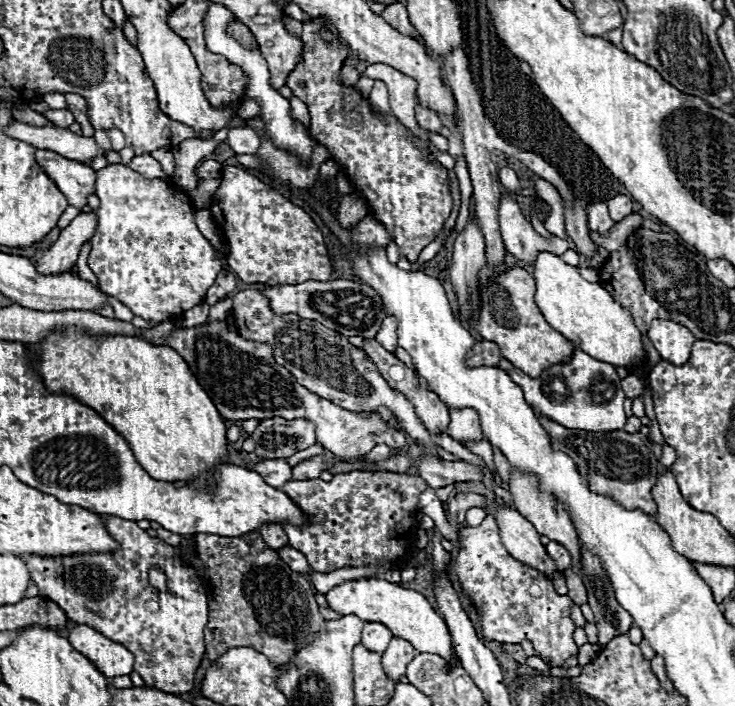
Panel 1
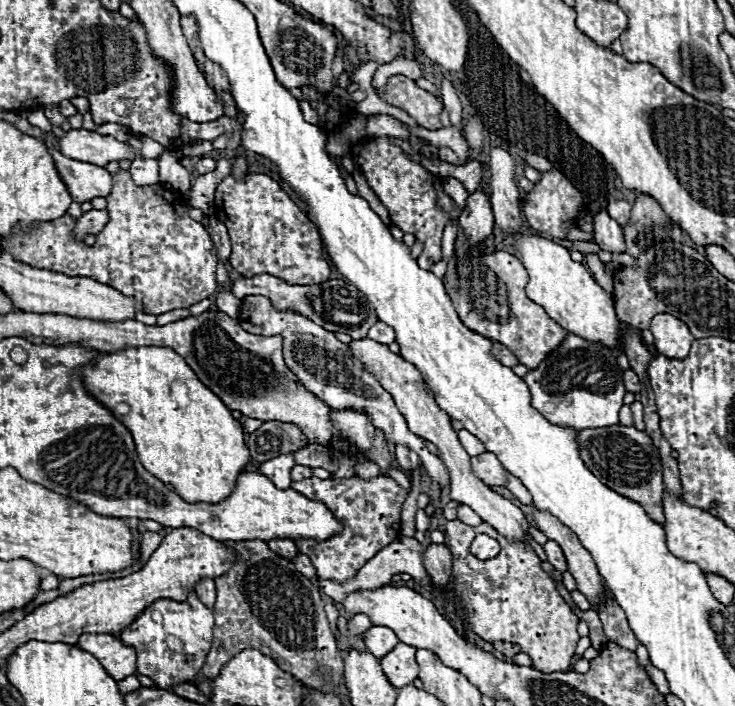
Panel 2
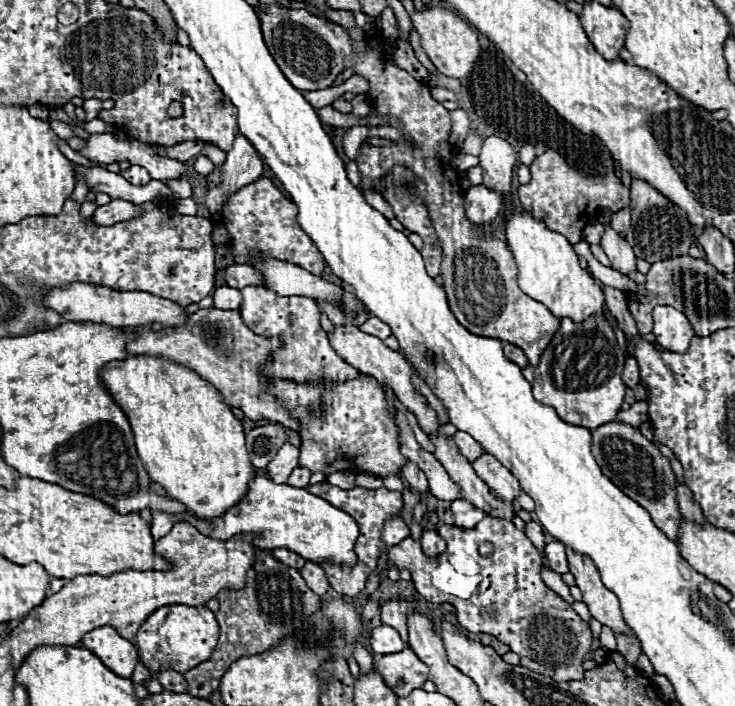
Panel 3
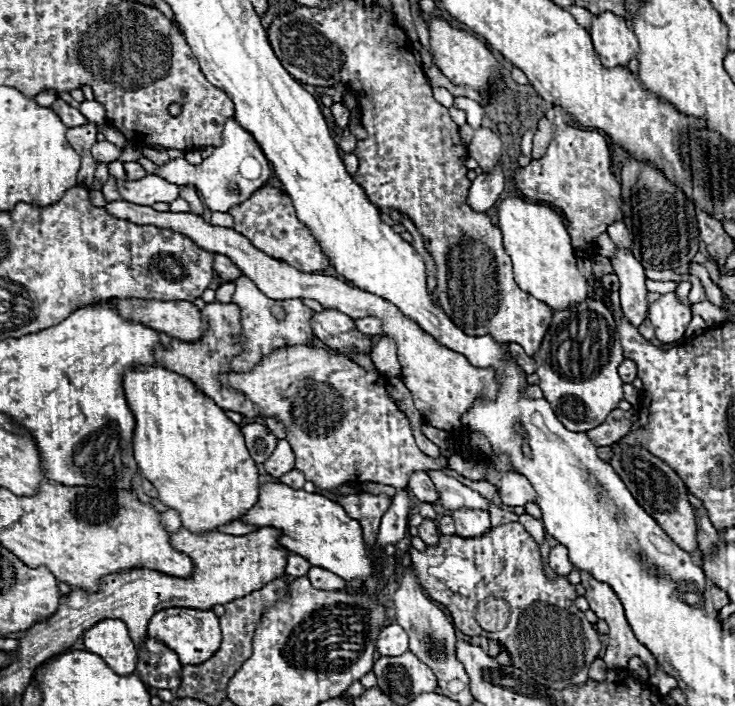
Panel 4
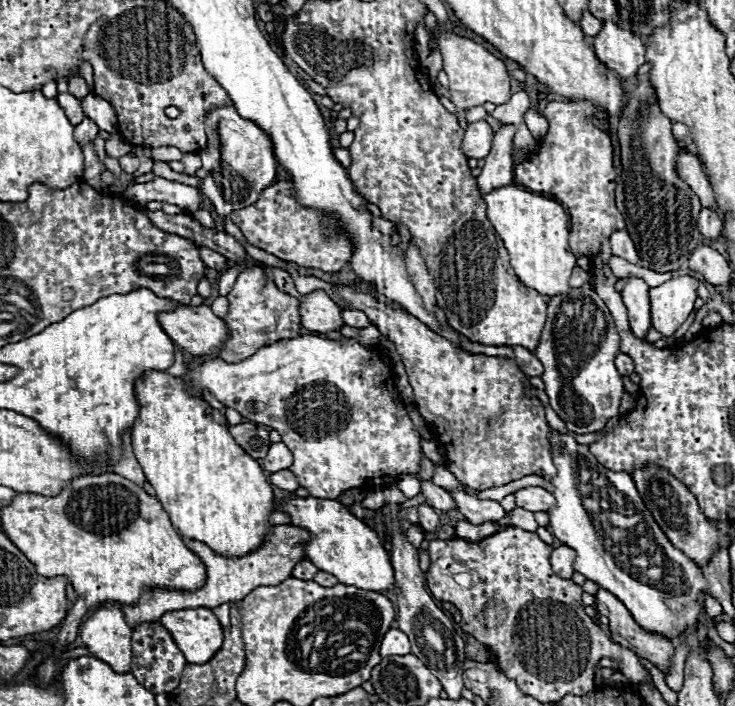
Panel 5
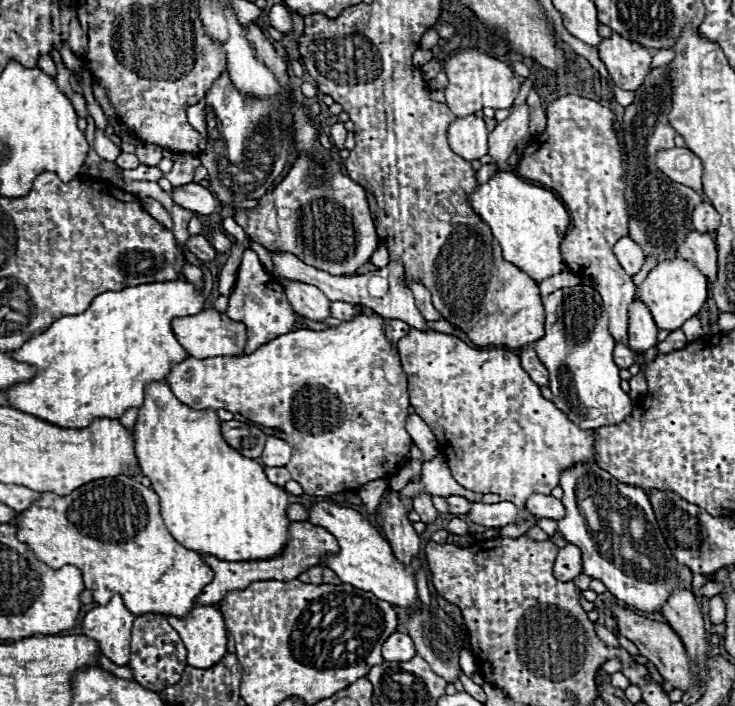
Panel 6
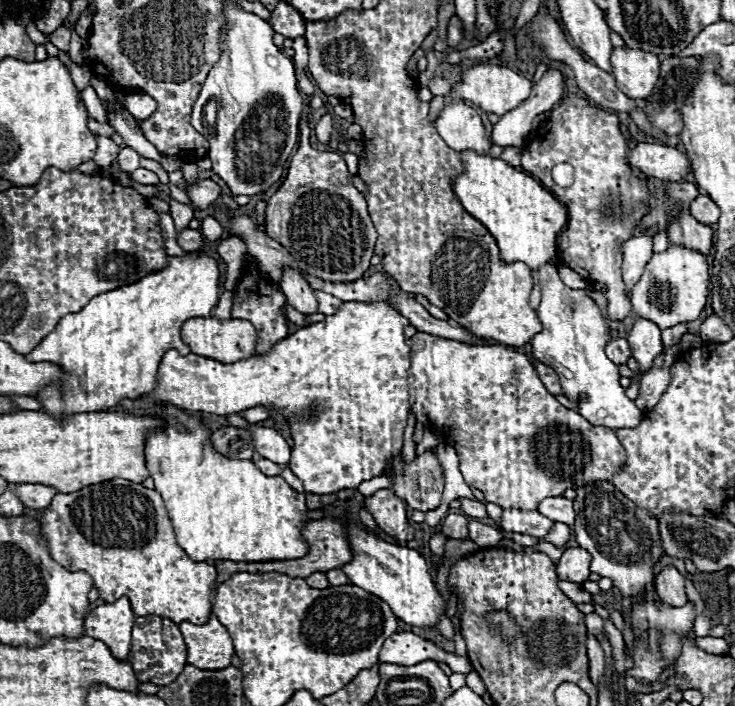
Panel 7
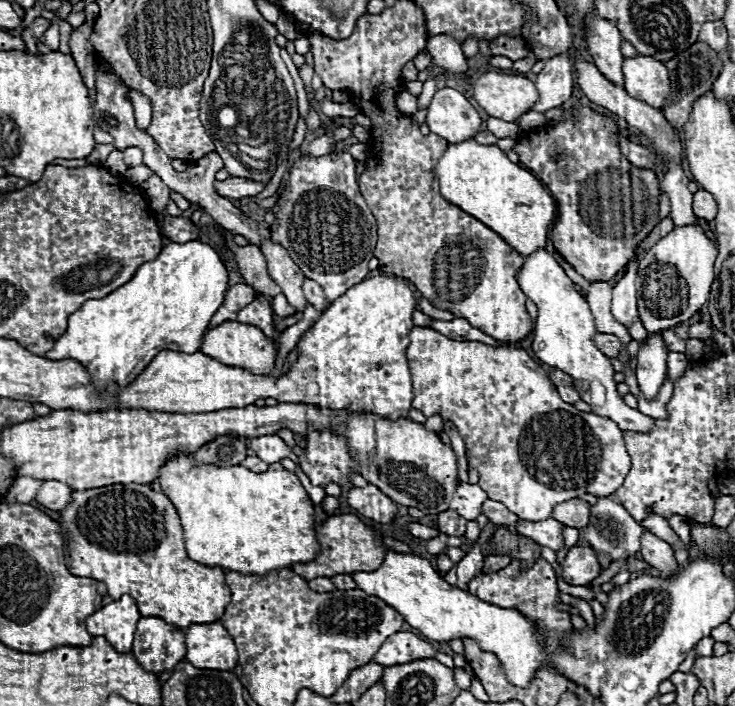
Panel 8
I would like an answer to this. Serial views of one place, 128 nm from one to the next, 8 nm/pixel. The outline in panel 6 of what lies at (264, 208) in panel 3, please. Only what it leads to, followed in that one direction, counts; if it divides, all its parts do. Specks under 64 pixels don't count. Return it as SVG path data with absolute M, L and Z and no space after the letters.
M298 158L286 178L272 192L262 196L256 208L238 210L232 218L244 228L250 240L262 244L270 252L290 252L304 264L334 276L352 274L364 266L378 248L366 192L360 184L344 176L334 160L324 160L322 166L326 170L326 184L318 186L308 176L310 160Z

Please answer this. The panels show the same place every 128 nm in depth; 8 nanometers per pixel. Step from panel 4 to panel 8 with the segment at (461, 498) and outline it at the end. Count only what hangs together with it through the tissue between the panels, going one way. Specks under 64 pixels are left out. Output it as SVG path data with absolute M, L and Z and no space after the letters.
M546 518L538 522L518 520L516 530L518 534L532 538L540 546L548 546L552 550L562 548L562 524L558 524L554 518Z

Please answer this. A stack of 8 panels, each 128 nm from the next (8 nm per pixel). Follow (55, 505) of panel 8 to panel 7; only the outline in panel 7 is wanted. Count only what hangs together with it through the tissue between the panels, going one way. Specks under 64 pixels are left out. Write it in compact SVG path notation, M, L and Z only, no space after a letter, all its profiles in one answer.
M16 484L14 488L14 494L20 498L20 502L26 508L34 508L34 510L46 508L50 500L56 496L56 492L58 492L56 488L44 484Z

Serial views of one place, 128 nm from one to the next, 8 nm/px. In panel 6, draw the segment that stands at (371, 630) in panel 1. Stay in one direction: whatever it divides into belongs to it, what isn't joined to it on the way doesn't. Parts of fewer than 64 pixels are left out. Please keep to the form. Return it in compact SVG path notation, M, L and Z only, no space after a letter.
M394 632L382 646L382 656L384 660L394 660L394 662L406 662L416 656L414 644L408 634L404 632Z

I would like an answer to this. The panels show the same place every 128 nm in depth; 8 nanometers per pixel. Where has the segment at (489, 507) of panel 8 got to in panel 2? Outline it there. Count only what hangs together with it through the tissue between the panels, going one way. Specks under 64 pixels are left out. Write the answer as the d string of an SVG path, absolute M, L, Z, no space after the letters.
M398 444L398 446L394 448L394 452L396 452L396 462L398 462L398 466L400 466L404 472L414 472L414 470L420 466L416 452L410 450L408 446L400 446L400 444Z

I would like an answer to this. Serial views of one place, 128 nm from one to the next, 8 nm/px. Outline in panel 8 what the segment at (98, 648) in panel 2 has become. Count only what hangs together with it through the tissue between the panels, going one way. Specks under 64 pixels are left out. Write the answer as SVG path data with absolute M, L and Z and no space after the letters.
M124 594L120 600L110 602L88 616L86 628L92 636L104 636L118 652L130 652L138 620L140 612L136 608L136 602Z

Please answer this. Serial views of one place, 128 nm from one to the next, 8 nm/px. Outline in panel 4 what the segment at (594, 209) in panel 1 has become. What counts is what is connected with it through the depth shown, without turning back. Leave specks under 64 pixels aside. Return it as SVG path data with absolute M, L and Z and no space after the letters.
M616 248L612 256L612 266L616 276L620 278L620 302L624 316L634 324L640 326L648 312L646 302L646 286L644 286L644 268L632 256L632 252L624 248Z

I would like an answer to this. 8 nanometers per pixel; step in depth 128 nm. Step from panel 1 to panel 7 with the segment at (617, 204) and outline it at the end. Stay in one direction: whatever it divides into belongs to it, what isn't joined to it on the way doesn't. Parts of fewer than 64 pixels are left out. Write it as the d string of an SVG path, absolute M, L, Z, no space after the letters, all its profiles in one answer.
M634 236L622 244L622 274L626 282L626 290L630 292L634 284L642 276L642 268L652 256L652 236Z

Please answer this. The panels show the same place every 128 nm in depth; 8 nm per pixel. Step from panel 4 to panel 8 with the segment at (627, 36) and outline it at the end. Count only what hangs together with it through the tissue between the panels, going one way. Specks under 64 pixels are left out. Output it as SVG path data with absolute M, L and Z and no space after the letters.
M634 56L624 58L622 62L624 74L624 90L636 98L646 102L652 108L662 108L666 102L666 94L670 90L670 80L666 66L652 56Z

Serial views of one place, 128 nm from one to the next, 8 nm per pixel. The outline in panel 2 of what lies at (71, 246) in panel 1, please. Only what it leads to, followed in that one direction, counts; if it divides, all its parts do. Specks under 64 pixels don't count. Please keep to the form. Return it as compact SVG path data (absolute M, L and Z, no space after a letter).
M90 210L90 212L84 212L76 224L74 224L74 230L72 230L72 236L74 240L82 240L86 238L88 234L98 234L108 222L108 212L106 210Z

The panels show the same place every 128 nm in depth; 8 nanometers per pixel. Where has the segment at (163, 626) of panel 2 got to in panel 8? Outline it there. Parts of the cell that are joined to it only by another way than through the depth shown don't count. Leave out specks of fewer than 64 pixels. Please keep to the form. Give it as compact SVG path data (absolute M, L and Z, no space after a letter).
M220 622L190 624L186 630L186 660L196 668L234 670L238 662L232 636Z

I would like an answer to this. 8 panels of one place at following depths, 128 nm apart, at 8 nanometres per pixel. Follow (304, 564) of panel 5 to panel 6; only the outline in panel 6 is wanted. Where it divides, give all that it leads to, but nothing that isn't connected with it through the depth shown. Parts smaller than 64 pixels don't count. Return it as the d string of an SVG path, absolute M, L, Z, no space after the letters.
M322 566L308 568L298 576L298 580L302 580L304 584L322 584Z

